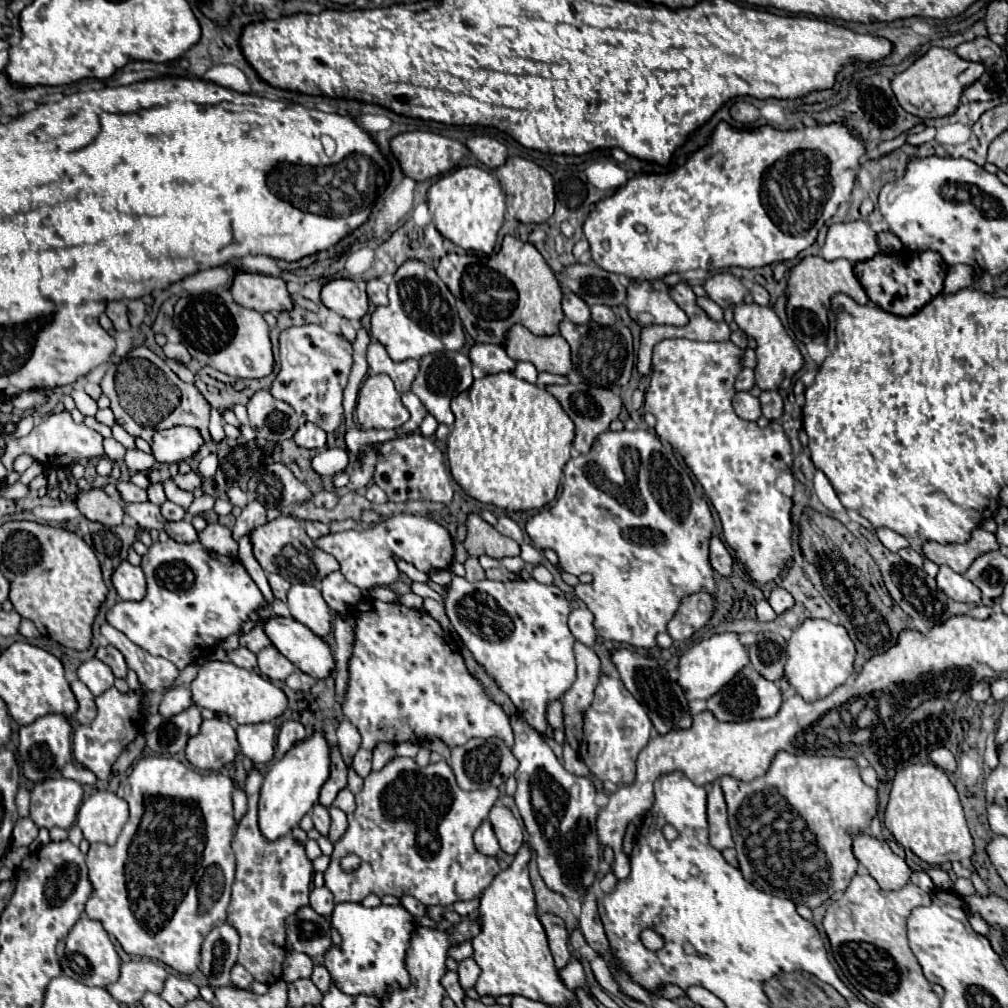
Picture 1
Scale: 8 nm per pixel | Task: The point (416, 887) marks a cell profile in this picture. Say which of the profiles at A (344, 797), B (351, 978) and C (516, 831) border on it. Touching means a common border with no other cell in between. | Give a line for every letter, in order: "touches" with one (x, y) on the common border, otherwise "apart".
A: touches (355, 806)
B: touches (348, 901)
C: touches (491, 809)

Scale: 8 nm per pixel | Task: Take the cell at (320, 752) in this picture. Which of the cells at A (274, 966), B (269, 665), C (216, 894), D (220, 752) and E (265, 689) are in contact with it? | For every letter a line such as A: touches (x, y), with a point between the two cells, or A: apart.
A: touches (257, 816)
B: apart
C: apart
D: apart
E: apart

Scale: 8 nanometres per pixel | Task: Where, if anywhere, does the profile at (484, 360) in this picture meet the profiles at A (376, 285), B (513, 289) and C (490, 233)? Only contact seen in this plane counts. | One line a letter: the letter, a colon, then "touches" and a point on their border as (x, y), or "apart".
A: apart
B: touches (489, 343)
C: apart

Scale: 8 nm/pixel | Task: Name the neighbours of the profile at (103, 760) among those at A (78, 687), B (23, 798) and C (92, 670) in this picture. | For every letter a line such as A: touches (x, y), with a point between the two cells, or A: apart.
A: touches (95, 715)
B: apart
C: touches (104, 692)

